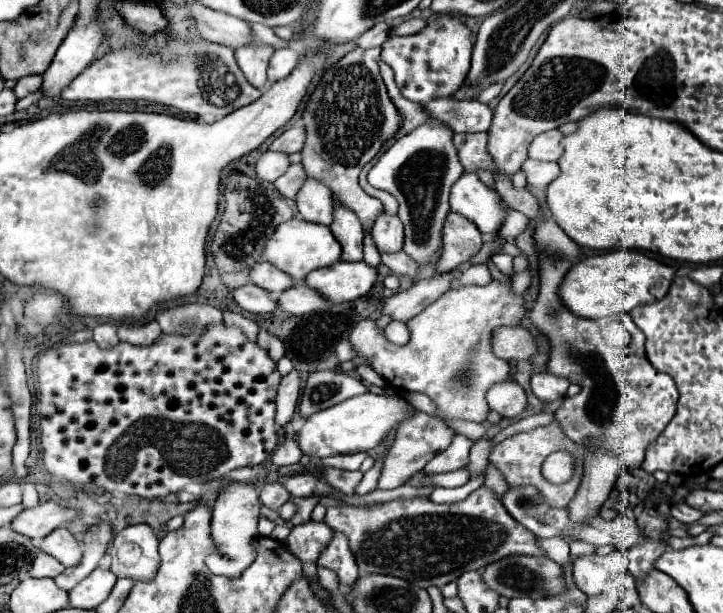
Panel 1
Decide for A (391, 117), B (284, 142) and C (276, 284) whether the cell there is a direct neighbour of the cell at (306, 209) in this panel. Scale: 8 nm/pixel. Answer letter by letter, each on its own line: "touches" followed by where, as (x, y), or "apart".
A: touches (323, 184)
B: apart
C: apart

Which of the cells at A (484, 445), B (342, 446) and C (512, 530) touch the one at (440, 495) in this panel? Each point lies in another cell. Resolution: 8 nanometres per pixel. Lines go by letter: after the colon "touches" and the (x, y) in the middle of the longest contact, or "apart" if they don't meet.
A: touches (477, 474)
B: apart
C: touches (455, 501)

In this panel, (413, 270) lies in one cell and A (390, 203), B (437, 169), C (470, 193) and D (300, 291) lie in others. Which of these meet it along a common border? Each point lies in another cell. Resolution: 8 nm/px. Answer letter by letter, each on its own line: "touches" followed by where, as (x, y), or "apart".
A: apart
B: touches (412, 258)
C: apart
D: apart

